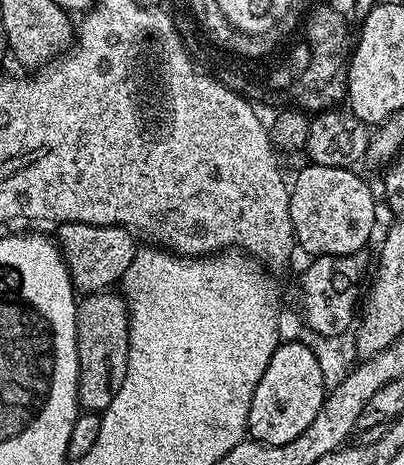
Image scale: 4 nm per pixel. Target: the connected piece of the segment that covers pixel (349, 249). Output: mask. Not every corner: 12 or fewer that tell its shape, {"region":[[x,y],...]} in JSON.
{"region":[[304,165],[290,221],[309,256],[354,255],[376,227],[350,167]]}

